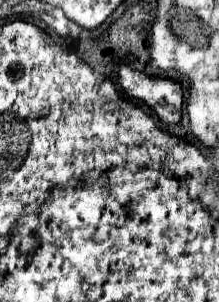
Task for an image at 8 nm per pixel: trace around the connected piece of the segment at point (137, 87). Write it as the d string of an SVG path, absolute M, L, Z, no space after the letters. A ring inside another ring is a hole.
M124 65L120 67L120 85L130 97L136 97L152 107L160 121L168 125L180 123L184 91L178 81L152 77Z

